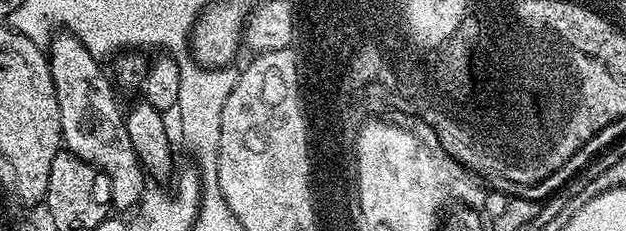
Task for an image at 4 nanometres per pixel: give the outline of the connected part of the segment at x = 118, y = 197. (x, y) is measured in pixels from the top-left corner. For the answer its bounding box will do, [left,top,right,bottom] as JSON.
[48,32,148,211]

